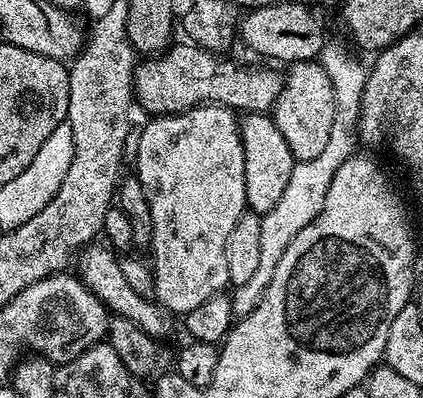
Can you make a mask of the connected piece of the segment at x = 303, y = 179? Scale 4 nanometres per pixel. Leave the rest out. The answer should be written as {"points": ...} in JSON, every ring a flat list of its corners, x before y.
{"points":[[333,42,326,43,325,47,321,49,319,63,323,66,323,70,327,70,327,78,331,80,331,90,335,90,335,119,331,121,331,134,327,138,325,149,317,157,296,161,287,186,284,187,283,194,280,195,279,202,261,216,259,267,255,269,255,275,247,281,248,284,253,284,253,288,264,288,266,291,267,286,271,286,271,278,275,278,275,266,279,266,279,258,283,258,283,250,287,250,287,246,291,246,291,242,295,242,295,234,299,234,299,230,303,230,303,226,315,222,319,210,323,210,323,206,327,202,327,190,331,187,331,178,335,178,335,172,339,170,339,166,343,166,343,162,347,162,347,158,354,155,356,148,353,147,358,147,357,120,361,117,361,95,363,94,367,68,366,65,361,65,360,58,356,56,358,53,353,52,348,52,343,45,333,44]]}

